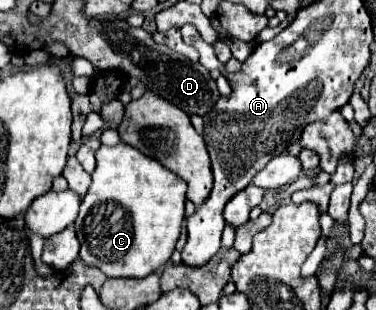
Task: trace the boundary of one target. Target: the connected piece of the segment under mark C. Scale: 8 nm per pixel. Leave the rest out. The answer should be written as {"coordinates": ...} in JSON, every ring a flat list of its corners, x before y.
{"coordinates":[[120,142,116,146,100,146,96,150,96,170,92,172,92,184,90,184,90,190,86,192,84,200,82,200,82,206,80,206,80,214,74,222,74,228,76,228,76,234,78,234,78,240,80,240,80,258,90,262,90,266,98,266,108,278,144,278,152,272,156,272,160,266,164,266,172,252,174,252,174,246,176,246,176,240,180,236,180,230,182,230,182,222,184,222,184,200,186,200,186,182,182,178,178,178,174,172,170,172,166,166,162,166,160,162,156,162,154,158,150,156,144,156,140,150]]}

